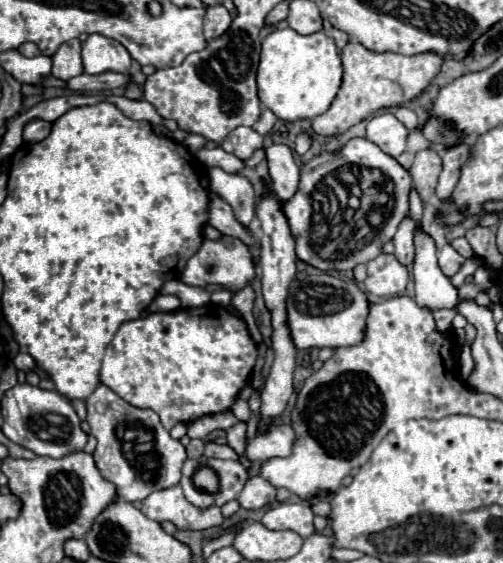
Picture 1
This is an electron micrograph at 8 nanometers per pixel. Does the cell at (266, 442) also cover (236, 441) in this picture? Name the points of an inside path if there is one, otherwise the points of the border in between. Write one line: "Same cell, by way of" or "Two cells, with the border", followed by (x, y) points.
Two cells, with the border (247, 440), (245, 440), (246, 455), (248, 456), (248, 459), (250, 459), (251, 462)

